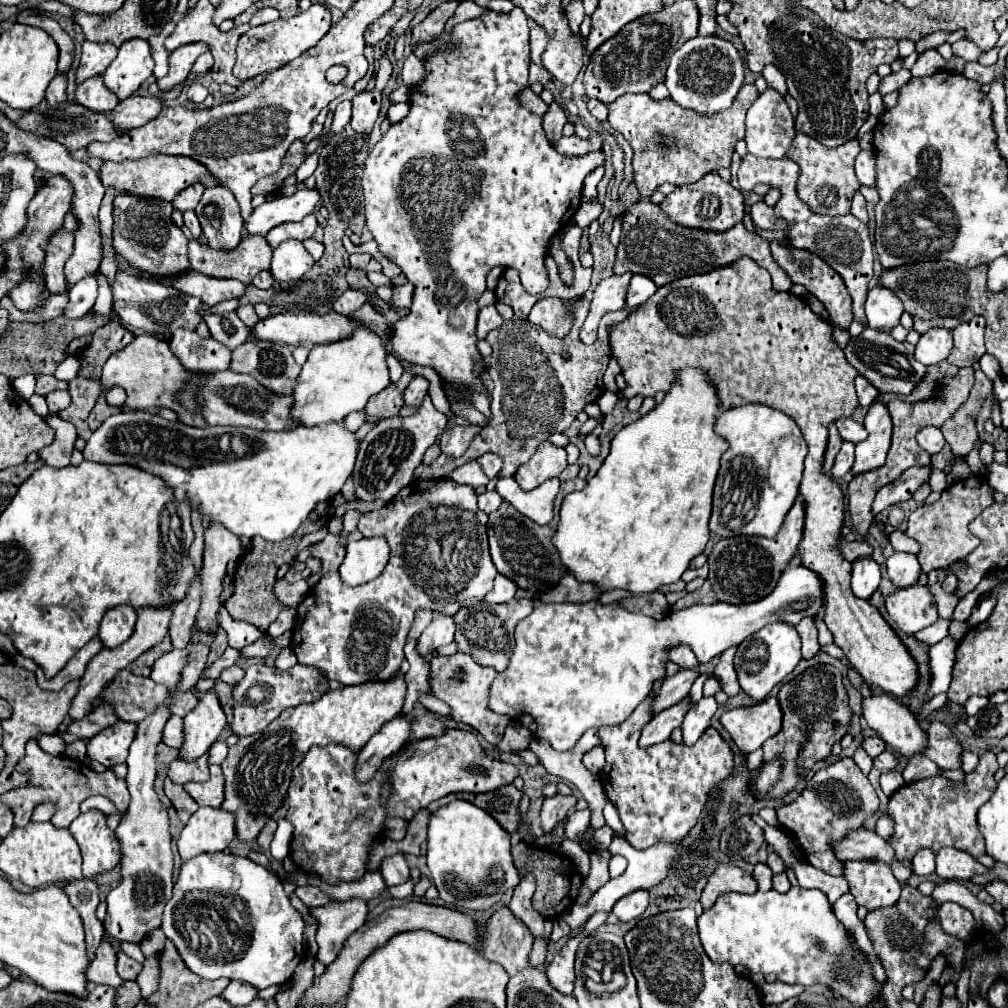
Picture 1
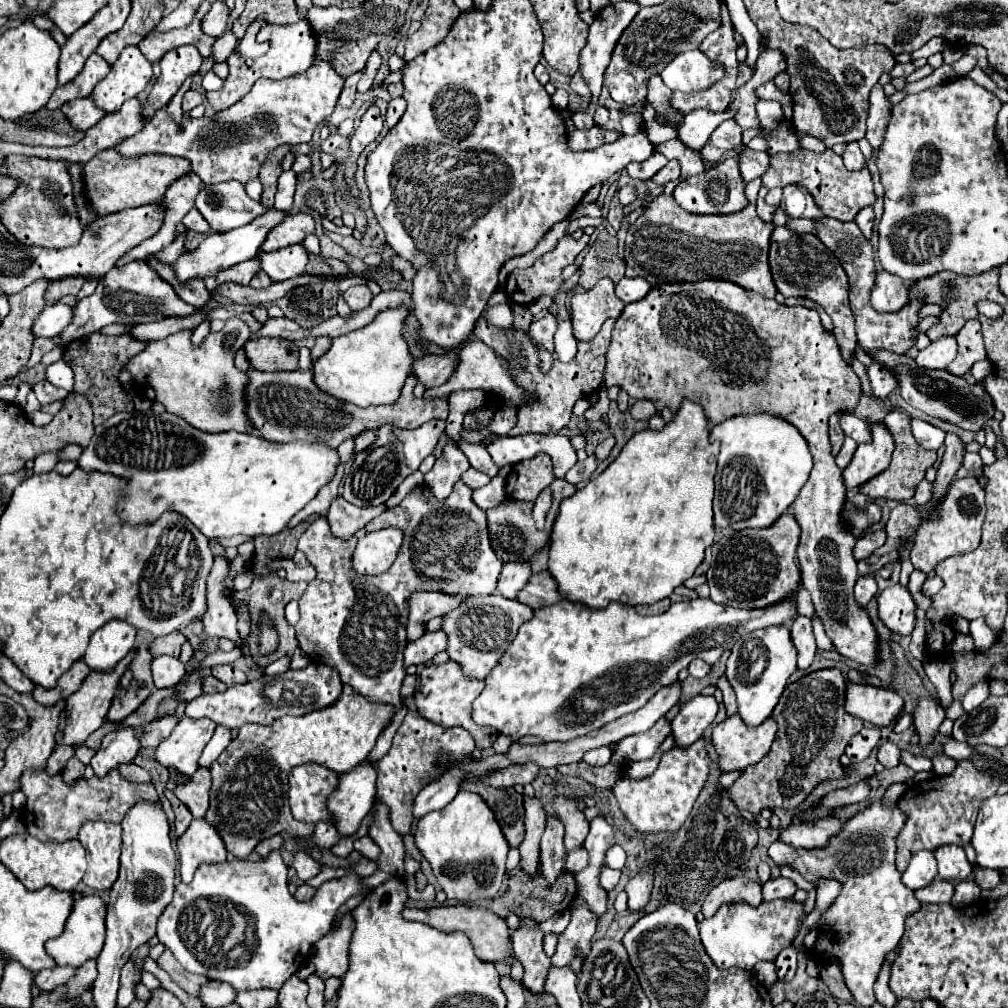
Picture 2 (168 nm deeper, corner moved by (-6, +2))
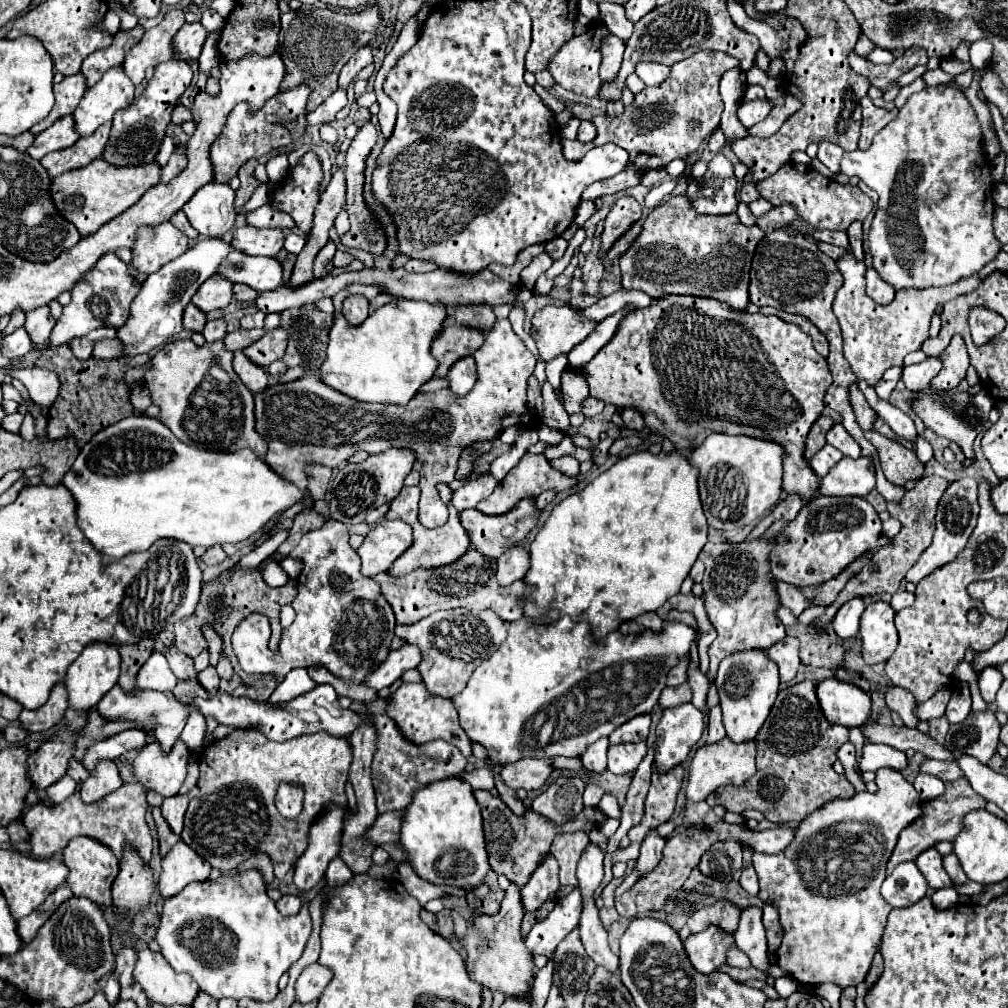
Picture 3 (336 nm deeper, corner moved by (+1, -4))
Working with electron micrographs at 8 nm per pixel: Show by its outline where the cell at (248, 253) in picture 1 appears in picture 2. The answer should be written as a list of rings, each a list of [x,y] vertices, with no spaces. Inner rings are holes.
[[[254,256],[252,260],[246,260],[246,262],[240,262],[216,276],[208,276],[204,278],[204,284],[208,290],[214,290],[216,286],[224,284],[224,282],[240,282],[240,284],[248,284],[252,280],[252,276],[260,270],[260,260]]]

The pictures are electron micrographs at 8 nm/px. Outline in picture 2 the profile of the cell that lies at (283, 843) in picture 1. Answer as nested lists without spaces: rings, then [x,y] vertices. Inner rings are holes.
[[[279,850],[270,852],[260,862],[232,860],[232,862],[218,862],[218,864],[200,864],[190,884],[184,884],[184,882],[176,884],[174,900],[166,906],[166,910],[158,918],[160,942],[172,950],[176,960],[188,972],[204,974],[210,980],[228,982],[236,990],[252,990],[252,988],[278,990],[284,984],[284,980],[288,980],[304,964],[308,964],[316,940],[328,934],[338,908],[352,896],[362,894],[364,890],[362,878],[350,872],[342,878],[324,882],[318,888],[314,900],[300,902],[300,900],[294,900],[294,896],[288,890],[286,872],[288,868],[284,866]],[[208,904],[212,906],[216,926],[208,926]]]

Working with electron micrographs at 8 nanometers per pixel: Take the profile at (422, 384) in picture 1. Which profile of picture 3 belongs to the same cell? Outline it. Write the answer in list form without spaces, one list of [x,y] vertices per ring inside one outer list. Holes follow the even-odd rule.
[[[445,326],[441,336],[433,342],[431,352],[439,362],[437,376],[445,376],[447,370],[457,362],[459,358],[473,356],[485,342],[485,334],[475,328],[465,328],[465,326]]]

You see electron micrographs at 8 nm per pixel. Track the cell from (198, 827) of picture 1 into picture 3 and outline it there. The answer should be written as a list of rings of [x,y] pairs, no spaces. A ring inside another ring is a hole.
[[[177,842],[171,852],[161,862],[163,870],[159,874],[157,890],[163,898],[171,898],[179,894],[189,882],[203,882],[209,878],[211,866],[201,860],[199,854],[193,854],[189,846]]]

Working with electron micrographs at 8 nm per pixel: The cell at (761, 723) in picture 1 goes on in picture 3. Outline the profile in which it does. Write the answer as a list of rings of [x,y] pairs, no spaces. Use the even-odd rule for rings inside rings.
[[[723,738],[721,742],[703,746],[695,752],[695,756],[691,760],[685,798],[687,798],[687,802],[701,802],[719,786],[727,786],[727,784],[743,786],[745,780],[749,780],[753,776],[753,770],[755,770],[755,746],[753,746],[753,742],[735,744],[735,742],[729,742],[727,738]]]

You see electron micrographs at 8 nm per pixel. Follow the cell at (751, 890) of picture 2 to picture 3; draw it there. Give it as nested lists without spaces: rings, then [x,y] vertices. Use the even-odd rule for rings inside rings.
[[[717,902],[713,906],[705,906],[697,912],[693,912],[691,918],[687,920],[687,926],[689,926],[691,934],[703,932],[711,924],[721,928],[727,934],[733,934],[737,930],[739,914],[741,914],[741,910],[737,910],[737,906],[729,906],[729,902]]]

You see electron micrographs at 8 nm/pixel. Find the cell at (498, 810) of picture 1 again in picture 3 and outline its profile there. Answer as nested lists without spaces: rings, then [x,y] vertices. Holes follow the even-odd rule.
[[[475,790],[475,798],[483,812],[483,830],[485,830],[485,848],[489,854],[489,866],[495,874],[503,874],[509,882],[523,888],[531,872],[543,862],[543,858],[549,854],[549,846],[557,834],[563,832],[591,832],[591,828],[599,826],[605,820],[605,814],[599,808],[583,808],[575,818],[563,822],[561,826],[553,824],[551,820],[543,818],[541,814],[535,814],[533,810],[527,810],[527,816],[515,816],[497,796],[491,796],[487,790]]]

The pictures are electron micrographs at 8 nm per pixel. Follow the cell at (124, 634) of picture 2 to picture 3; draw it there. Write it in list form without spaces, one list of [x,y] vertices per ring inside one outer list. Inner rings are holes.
[[[95,642],[93,646],[87,646],[79,658],[69,666],[67,674],[65,674],[65,688],[67,688],[67,700],[69,700],[69,708],[73,708],[75,712],[87,712],[93,710],[99,700],[109,692],[109,688],[113,688],[117,684],[117,676],[119,676],[119,652],[117,646],[103,646],[99,642]]]

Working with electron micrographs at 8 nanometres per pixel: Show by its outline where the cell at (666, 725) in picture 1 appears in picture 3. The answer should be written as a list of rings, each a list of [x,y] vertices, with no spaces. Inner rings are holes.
[[[645,742],[611,746],[609,754],[607,754],[607,770],[613,774],[629,774],[629,772],[637,770],[637,766],[645,758],[645,754],[647,754]]]

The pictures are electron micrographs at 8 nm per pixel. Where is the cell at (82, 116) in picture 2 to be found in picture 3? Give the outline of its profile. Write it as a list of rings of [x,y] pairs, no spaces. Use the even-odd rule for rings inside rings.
[[[65,116],[59,118],[53,126],[49,126],[45,132],[41,132],[35,142],[27,148],[27,154],[35,160],[41,160],[45,154],[55,152],[55,150],[63,150],[69,148],[77,142],[77,134],[73,130],[73,118]]]

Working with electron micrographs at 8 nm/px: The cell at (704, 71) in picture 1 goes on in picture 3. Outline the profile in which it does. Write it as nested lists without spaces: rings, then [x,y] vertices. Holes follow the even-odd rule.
[[[639,62],[635,66],[635,74],[647,84],[647,86],[659,86],[669,76],[669,66],[657,64],[657,62]]]

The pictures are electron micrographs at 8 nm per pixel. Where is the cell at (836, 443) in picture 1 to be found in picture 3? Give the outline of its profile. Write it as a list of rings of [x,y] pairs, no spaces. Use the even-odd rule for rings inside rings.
[[[819,416],[819,418],[817,418],[817,422],[811,426],[809,436],[807,436],[807,442],[805,442],[805,452],[803,452],[805,458],[811,458],[817,450],[821,450],[821,448],[827,444],[825,434],[829,432],[829,428],[831,428],[833,424],[835,424],[835,422],[833,422],[831,418],[827,418],[827,416]]]

